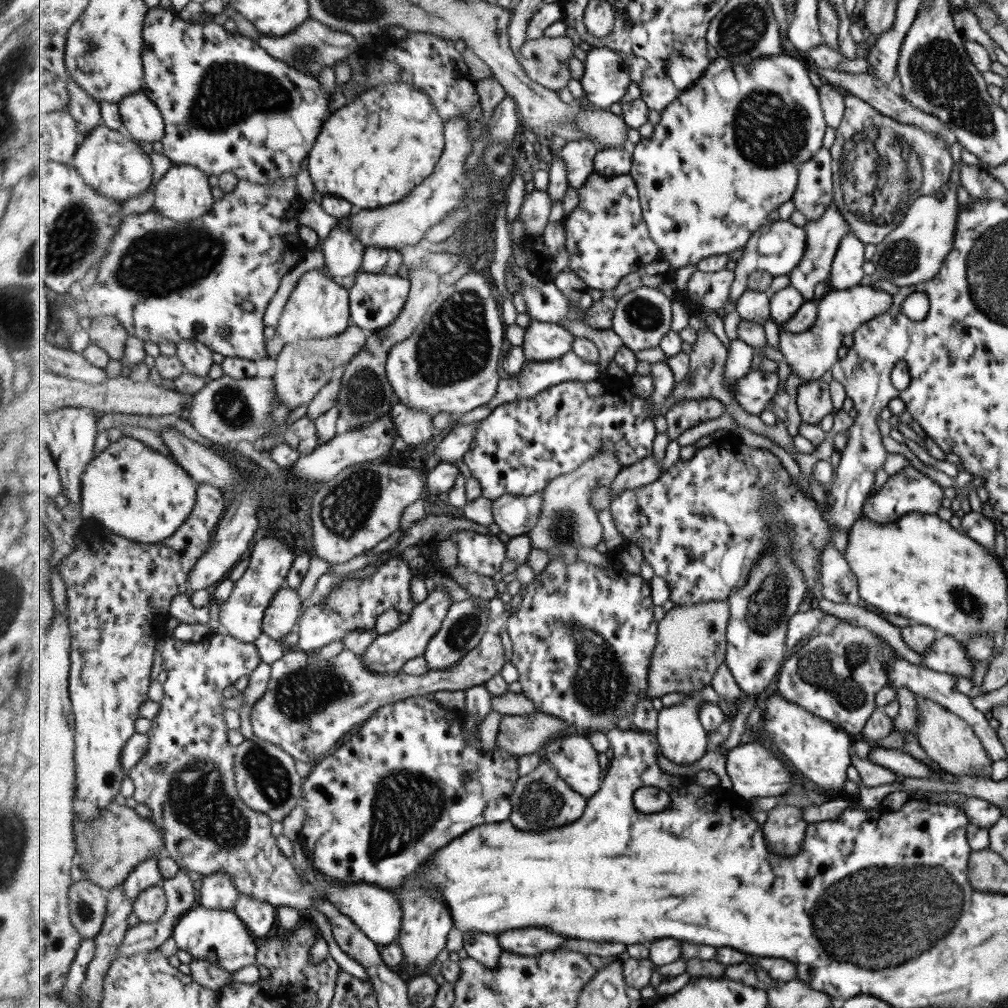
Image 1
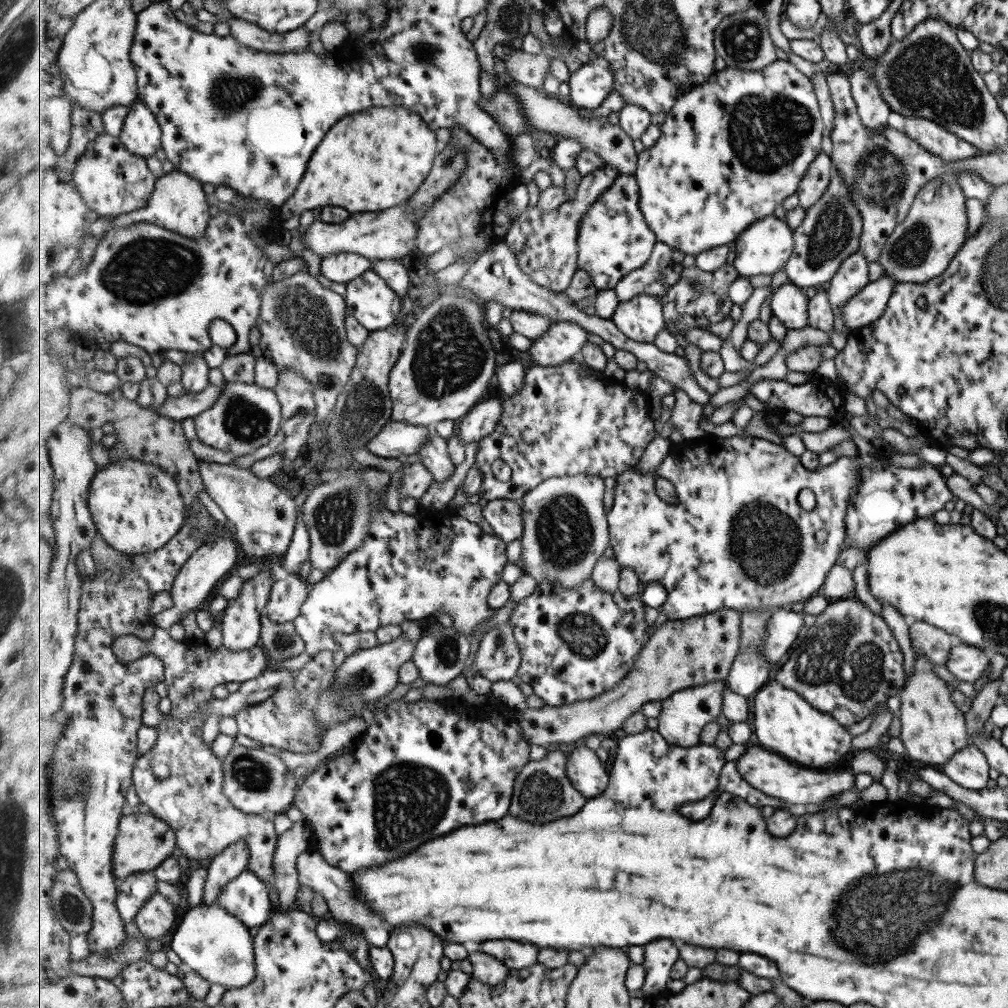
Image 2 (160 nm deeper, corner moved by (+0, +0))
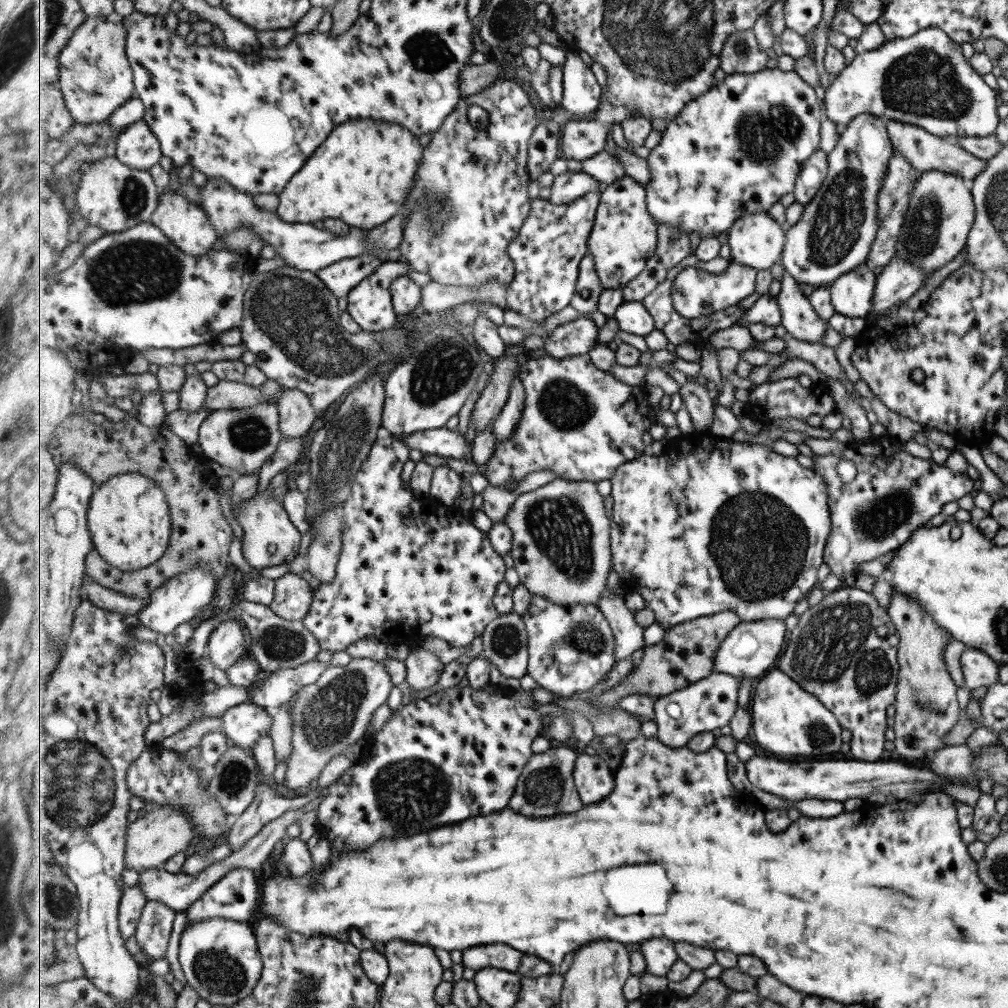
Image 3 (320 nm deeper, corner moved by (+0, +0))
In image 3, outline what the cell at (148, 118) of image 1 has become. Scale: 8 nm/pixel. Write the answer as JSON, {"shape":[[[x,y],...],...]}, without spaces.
{"shape":[[[143,119],[116,135],[115,155],[121,162],[137,170],[149,170],[163,158],[161,141]]]}

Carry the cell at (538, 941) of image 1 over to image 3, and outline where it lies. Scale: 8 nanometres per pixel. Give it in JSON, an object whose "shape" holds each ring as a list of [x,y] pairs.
{"shape":[[[501,943],[479,945],[463,951],[461,964],[463,967],[471,968],[475,972],[491,966],[517,973],[523,955],[527,954]]]}

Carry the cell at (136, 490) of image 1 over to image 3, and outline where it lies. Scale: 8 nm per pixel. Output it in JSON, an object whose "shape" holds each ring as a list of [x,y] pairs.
{"shape":[[[141,472],[118,474],[93,493],[88,525],[98,553],[121,571],[137,571],[164,557],[172,541],[172,509],[163,487]]]}

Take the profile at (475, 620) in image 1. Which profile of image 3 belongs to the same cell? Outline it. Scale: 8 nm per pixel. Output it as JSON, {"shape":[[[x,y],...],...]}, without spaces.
{"shape":[[[421,647],[415,648],[415,652],[410,653],[404,663],[408,670],[406,682],[415,691],[435,686],[445,670],[445,664],[439,660],[439,656]]]}

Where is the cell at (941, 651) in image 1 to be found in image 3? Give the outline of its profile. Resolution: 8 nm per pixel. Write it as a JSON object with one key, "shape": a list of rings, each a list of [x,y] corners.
{"shape":[[[966,648],[961,653],[959,662],[964,686],[969,690],[989,686],[998,680],[999,663],[980,650]]]}

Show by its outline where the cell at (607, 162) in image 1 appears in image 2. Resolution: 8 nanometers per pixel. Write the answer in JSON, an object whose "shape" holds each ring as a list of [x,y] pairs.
{"shape":[[[606,164],[603,168],[583,177],[574,200],[569,199],[560,205],[557,210],[544,212],[535,206],[528,206],[515,220],[505,238],[510,251],[515,254],[520,268],[525,275],[531,277],[535,285],[539,284],[557,293],[566,293],[569,285],[576,277],[577,269],[580,268],[578,256],[580,253],[580,222],[597,202],[602,194],[613,186],[620,178],[620,169]]]}

